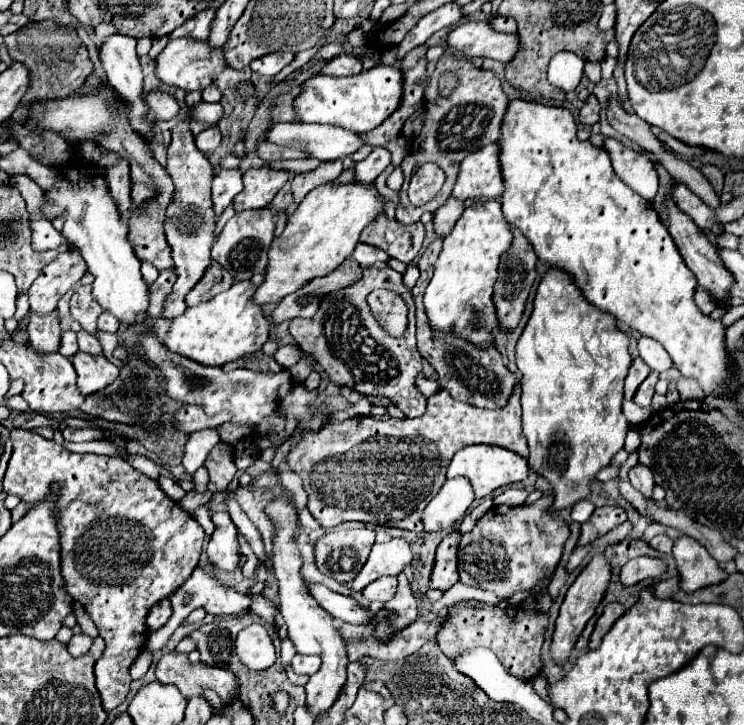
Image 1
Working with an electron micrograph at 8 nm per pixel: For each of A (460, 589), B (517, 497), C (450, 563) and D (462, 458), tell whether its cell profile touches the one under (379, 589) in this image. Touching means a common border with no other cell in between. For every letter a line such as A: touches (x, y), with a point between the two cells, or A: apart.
A: apart
B: apart
C: apart
D: apart

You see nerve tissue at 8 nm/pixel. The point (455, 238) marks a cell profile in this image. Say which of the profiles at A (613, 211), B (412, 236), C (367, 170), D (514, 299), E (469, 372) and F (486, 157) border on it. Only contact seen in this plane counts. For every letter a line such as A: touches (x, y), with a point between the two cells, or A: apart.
A: touches (502, 212)
B: apart
C: apart
D: touches (495, 281)
E: touches (427, 317)
F: touches (487, 198)

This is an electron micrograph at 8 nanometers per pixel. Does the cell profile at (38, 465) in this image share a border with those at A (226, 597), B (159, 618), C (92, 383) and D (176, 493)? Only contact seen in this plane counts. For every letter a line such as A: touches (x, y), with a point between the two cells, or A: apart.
A: touches (183, 581)
B: touches (149, 611)
C: apart
D: touches (165, 493)

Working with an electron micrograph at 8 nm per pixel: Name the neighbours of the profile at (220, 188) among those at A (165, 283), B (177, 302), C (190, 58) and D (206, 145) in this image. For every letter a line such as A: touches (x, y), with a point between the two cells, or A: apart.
A: apart
B: touches (210, 198)
C: apart
D: apart

